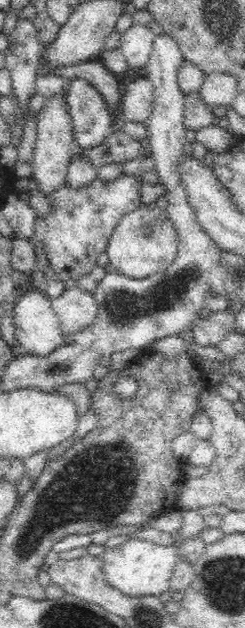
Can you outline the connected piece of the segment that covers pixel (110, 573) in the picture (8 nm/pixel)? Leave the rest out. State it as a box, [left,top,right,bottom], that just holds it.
[101,535,179,599]

